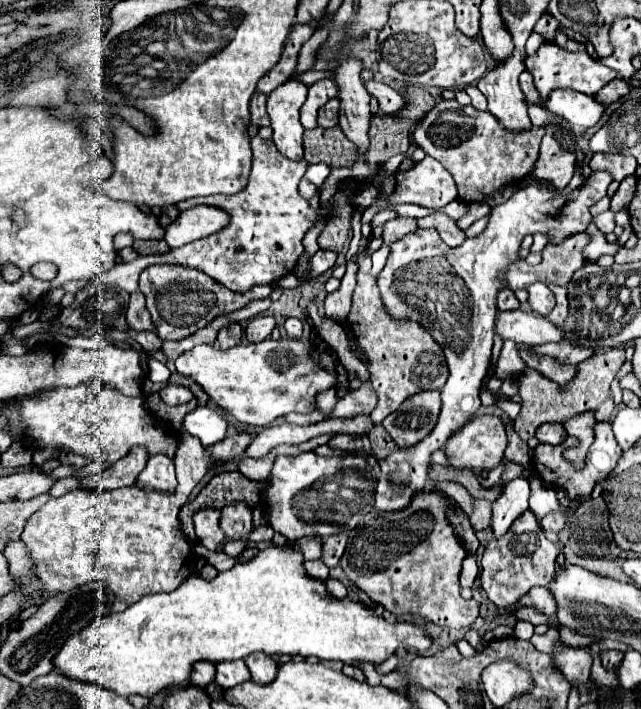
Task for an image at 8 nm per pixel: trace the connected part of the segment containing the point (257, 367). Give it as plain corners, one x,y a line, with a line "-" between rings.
264,340
258,344
240,342
228,350
216,348
216,344
198,344
178,356
176,370
182,376
192,378
222,410
232,412
238,422
248,426
270,426
270,422
274,422
278,416
286,416
290,412
312,412
316,394
336,384
336,374
326,372
312,362
308,348
298,340

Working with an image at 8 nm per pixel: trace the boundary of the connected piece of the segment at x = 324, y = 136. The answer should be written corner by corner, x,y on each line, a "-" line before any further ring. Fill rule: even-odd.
312,128
304,132
304,158
312,162
324,162
332,170
342,166
352,166
360,160
356,144
352,144
342,128

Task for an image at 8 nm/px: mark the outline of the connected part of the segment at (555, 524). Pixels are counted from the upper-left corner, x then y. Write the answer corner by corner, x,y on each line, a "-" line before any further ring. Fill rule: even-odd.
548,514
548,516
544,516
544,518
540,520
540,524
542,524
544,532
558,534
558,532
564,530
564,526
566,526
566,518
564,518
562,514

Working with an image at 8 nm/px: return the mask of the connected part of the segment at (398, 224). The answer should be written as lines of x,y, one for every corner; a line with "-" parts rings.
394,218
394,220
388,220
384,224
384,234
382,234
382,240
386,246
390,246
392,242
404,238
406,234
410,232
416,232
416,218

